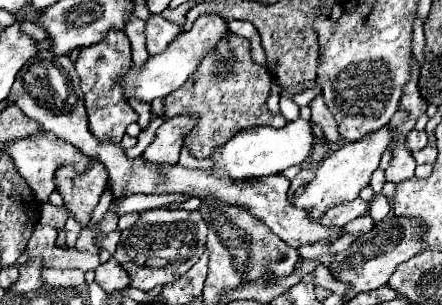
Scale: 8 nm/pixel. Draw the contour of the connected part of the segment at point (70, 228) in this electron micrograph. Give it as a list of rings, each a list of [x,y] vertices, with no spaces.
[[[69,217],[65,223],[64,230],[66,235],[66,245],[70,248],[74,248],[76,240],[82,231],[81,226],[74,217]]]

